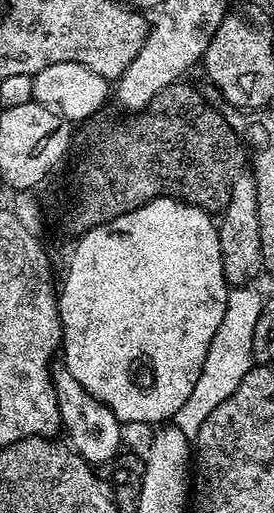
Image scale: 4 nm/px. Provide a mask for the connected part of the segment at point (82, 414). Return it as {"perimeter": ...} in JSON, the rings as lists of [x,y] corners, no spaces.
{"perimeter":[[[54,363],[52,367],[52,384],[55,386],[56,404],[59,406],[60,420],[64,435],[67,434],[68,443],[84,460],[94,466],[103,466],[107,461],[118,455],[121,444],[123,426],[115,418],[109,407],[103,406],[94,396],[87,394],[87,390],[75,382],[71,372],[64,363]]]}

